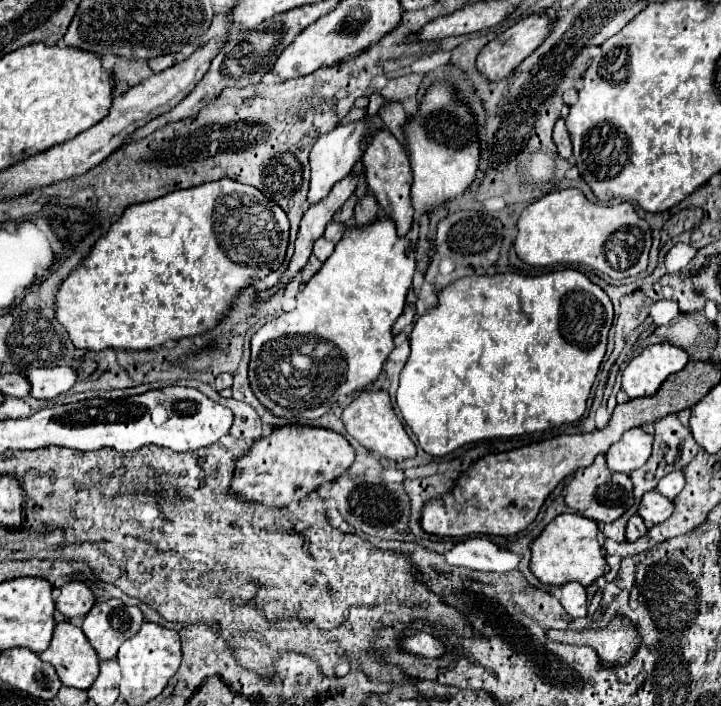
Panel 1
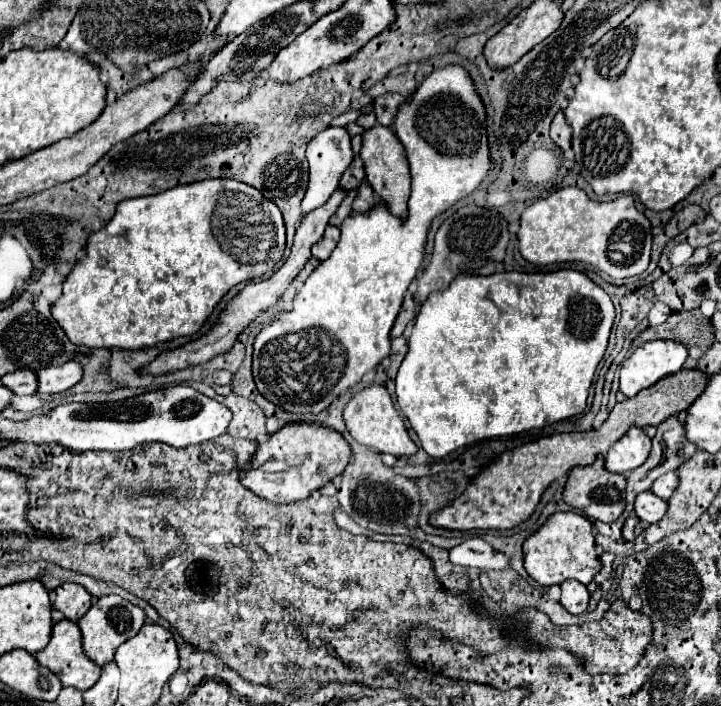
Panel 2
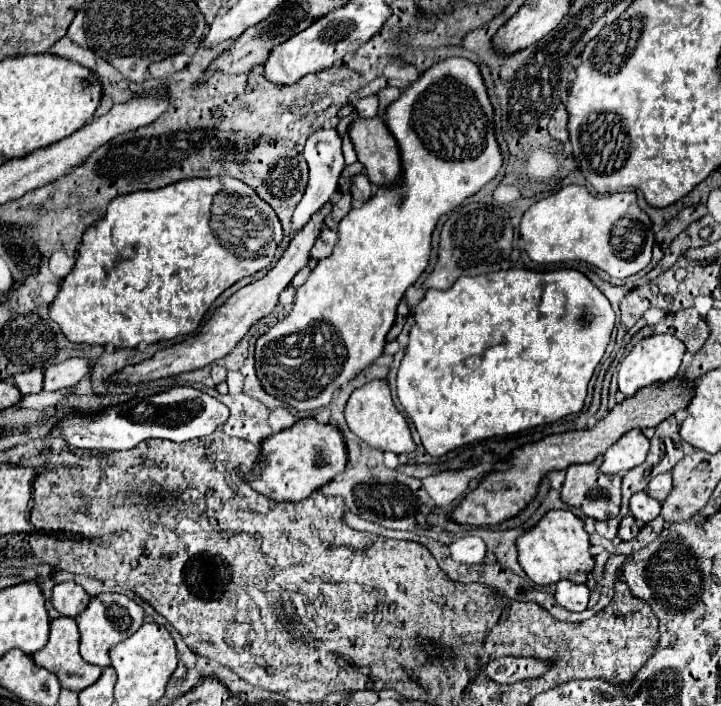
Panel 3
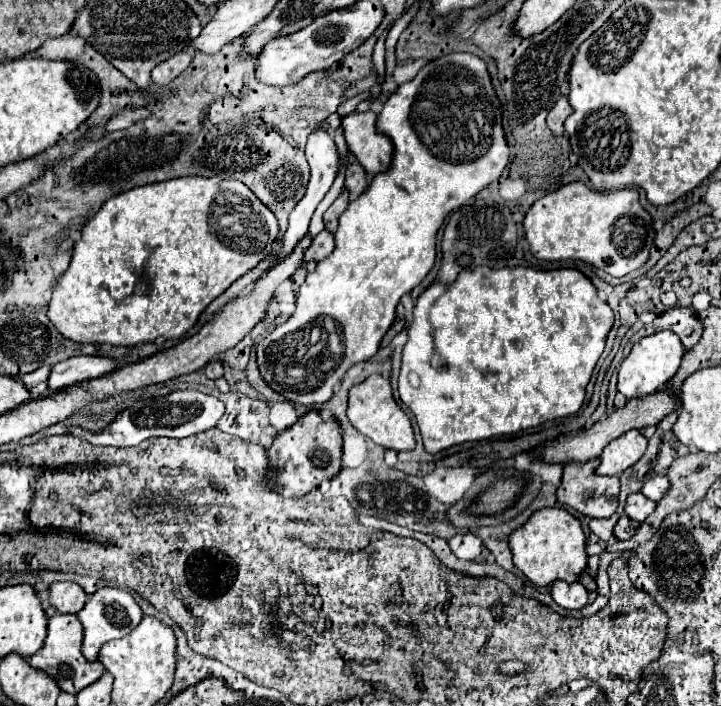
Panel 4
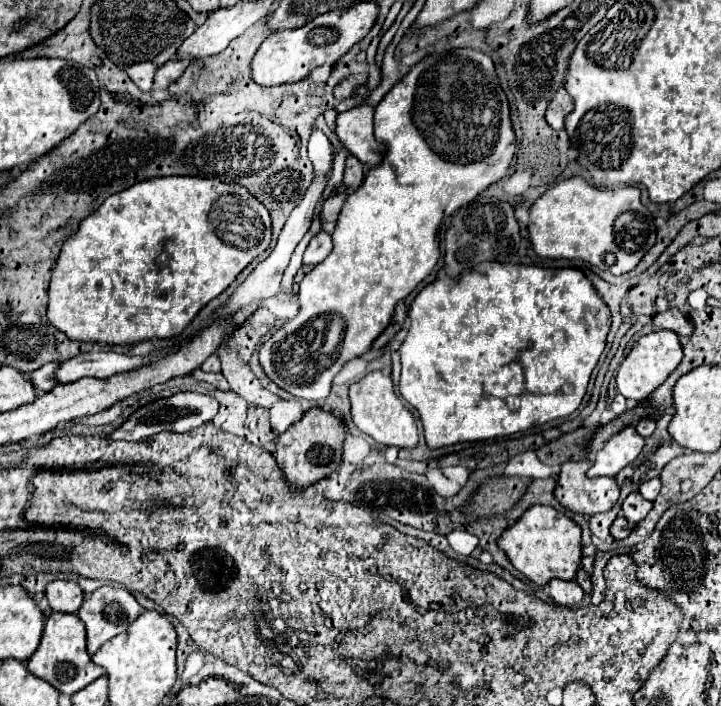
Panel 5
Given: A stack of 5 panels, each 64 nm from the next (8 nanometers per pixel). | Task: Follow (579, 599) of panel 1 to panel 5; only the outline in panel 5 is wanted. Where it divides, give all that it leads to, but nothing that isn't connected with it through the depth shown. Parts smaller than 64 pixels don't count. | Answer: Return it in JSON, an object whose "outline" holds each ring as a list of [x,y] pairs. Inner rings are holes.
{"outline":[[[554,578],[548,582],[548,588],[550,588],[550,596],[554,598],[554,602],[562,604],[562,606],[576,606],[584,598],[582,588],[572,580],[568,582],[568,580]]]}

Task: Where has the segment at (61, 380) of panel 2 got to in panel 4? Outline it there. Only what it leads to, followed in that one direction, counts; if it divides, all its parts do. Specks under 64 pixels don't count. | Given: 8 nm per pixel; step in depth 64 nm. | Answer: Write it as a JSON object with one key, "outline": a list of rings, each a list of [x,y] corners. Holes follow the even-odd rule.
{"outline":[[[100,354],[68,358],[68,360],[64,360],[52,368],[50,390],[56,392],[60,388],[72,386],[72,384],[88,380],[88,378],[106,376],[120,366],[122,366],[122,362],[118,362],[116,358],[108,358],[108,356],[100,356]]]}

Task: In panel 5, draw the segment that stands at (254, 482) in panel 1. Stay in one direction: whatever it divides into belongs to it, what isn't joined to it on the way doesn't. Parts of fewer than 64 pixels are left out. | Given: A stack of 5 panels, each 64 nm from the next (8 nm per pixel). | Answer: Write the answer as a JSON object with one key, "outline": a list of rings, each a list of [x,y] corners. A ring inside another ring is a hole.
{"outline":[[[310,408],[302,420],[292,424],[284,434],[278,436],[276,442],[276,462],[284,464],[286,480],[294,488],[312,486],[318,480],[326,478],[330,472],[334,472],[342,460],[342,444],[344,444],[344,424],[338,416],[332,412],[326,412],[322,408]]]}

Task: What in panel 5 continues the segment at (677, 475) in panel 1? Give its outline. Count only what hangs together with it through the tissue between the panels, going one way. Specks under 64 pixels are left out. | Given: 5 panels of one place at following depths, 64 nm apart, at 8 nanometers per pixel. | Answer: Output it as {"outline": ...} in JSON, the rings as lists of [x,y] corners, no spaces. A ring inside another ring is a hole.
{"outline":[[[652,478],[652,480],[642,482],[642,484],[640,484],[640,488],[638,488],[638,492],[640,492],[640,494],[646,498],[646,500],[650,500],[650,502],[652,502],[652,500],[658,496],[660,488],[662,488],[660,478]]]}

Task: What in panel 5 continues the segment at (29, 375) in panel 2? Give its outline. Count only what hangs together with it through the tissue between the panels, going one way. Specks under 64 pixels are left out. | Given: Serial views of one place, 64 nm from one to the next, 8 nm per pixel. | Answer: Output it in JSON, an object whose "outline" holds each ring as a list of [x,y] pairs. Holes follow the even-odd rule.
{"outline":[[[50,362],[50,364],[44,364],[42,368],[34,370],[32,372],[32,382],[34,382],[36,390],[50,392],[52,388],[56,388],[58,386],[58,380],[54,380],[56,370],[58,370],[58,362]]]}

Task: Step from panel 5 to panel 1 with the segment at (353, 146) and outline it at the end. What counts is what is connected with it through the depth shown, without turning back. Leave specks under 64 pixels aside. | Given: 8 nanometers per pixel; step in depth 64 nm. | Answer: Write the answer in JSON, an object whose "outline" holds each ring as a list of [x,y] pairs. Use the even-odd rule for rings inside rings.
{"outline":[[[380,130],[372,136],[370,144],[366,146],[366,150],[362,154],[362,162],[364,162],[364,174],[366,174],[368,188],[370,188],[370,192],[374,192],[374,196],[380,204],[380,210],[396,222],[400,234],[406,234],[406,230],[412,228],[412,214],[414,214],[414,208],[410,202],[412,168],[410,168],[406,148],[388,130]]]}

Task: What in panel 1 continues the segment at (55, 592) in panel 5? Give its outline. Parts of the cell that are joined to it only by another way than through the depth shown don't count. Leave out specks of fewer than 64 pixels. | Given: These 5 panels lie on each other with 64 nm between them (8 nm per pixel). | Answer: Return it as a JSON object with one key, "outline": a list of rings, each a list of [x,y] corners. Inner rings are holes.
{"outline":[[[68,582],[60,588],[56,610],[60,610],[66,618],[82,618],[94,606],[94,602],[96,596],[84,582]]]}

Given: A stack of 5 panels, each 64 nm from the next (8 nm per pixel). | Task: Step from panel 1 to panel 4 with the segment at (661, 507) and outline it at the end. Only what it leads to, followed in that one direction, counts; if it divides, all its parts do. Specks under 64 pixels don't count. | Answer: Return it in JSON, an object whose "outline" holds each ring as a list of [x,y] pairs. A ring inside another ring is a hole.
{"outline":[[[638,492],[638,494],[630,494],[628,496],[624,512],[632,520],[632,524],[640,524],[654,512],[654,508],[656,508],[656,502],[648,500],[642,492]]]}

